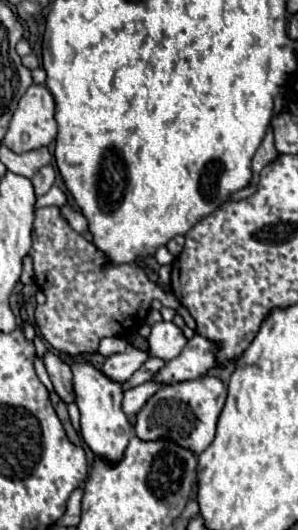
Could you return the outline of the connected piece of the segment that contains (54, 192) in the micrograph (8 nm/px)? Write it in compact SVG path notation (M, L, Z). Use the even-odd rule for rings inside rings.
M51 187L45 195L37 197L37 201L35 201L35 209L39 209L39 207L47 207L47 205L57 205L57 207L61 207L61 205L65 205L65 203L67 203L65 193L63 193L59 187Z

